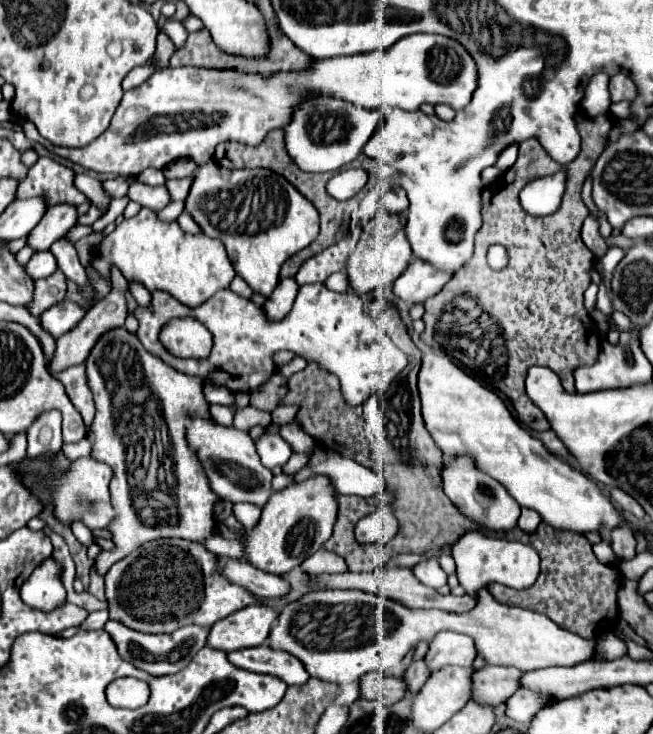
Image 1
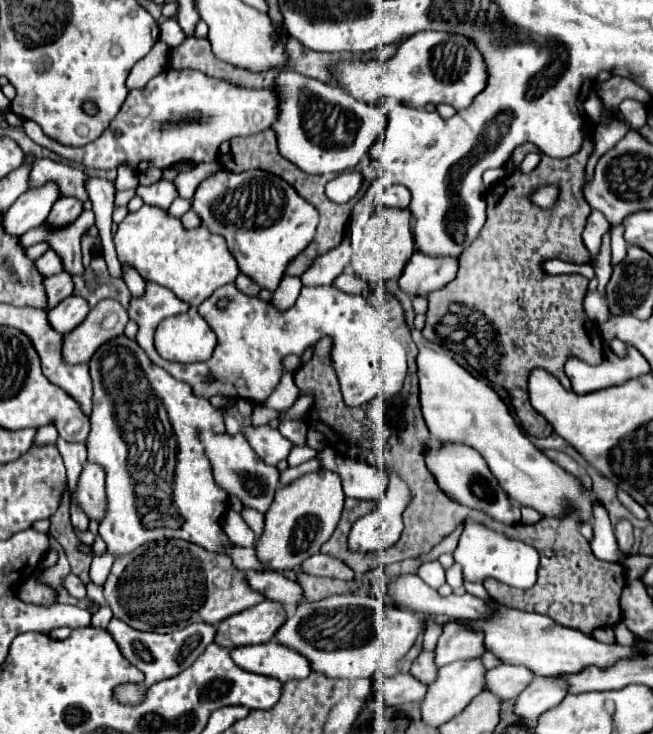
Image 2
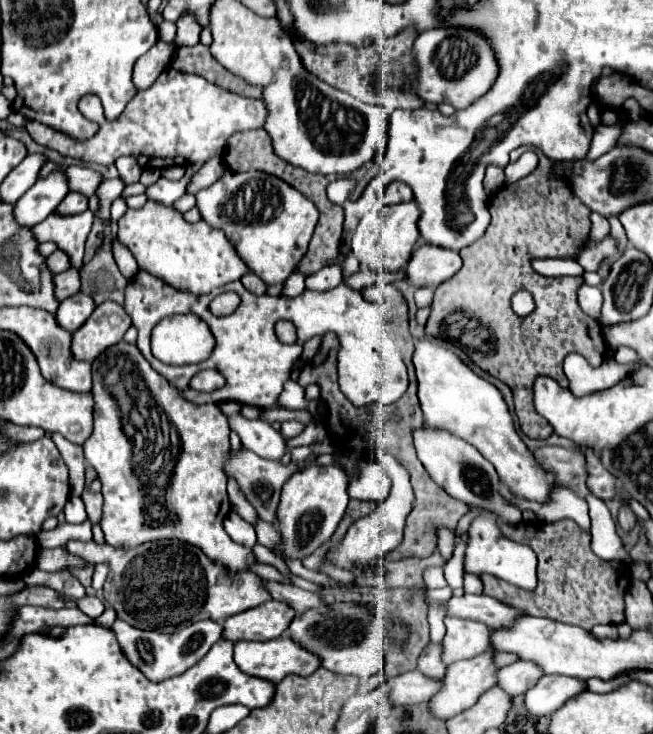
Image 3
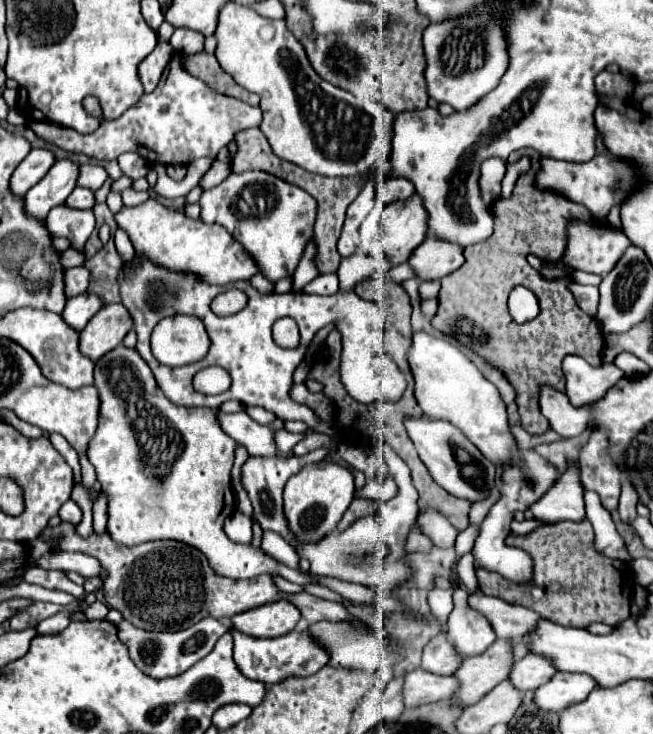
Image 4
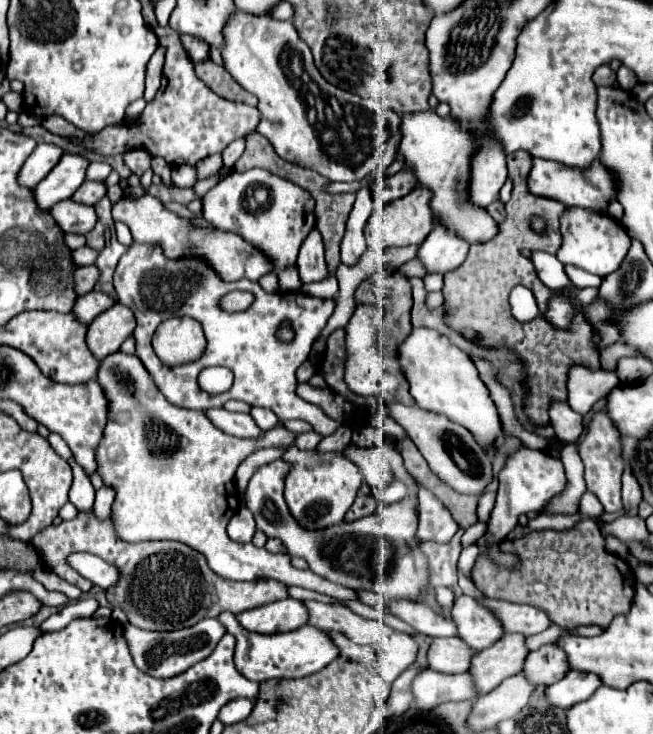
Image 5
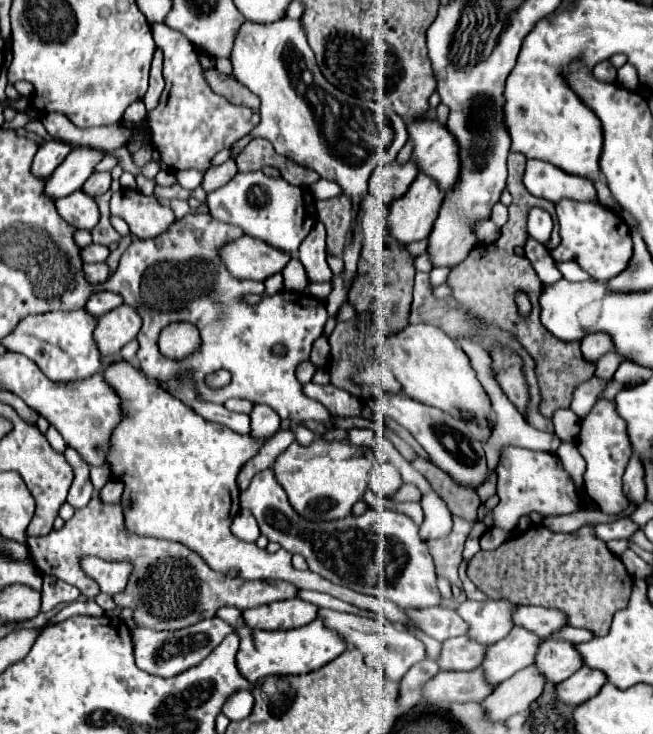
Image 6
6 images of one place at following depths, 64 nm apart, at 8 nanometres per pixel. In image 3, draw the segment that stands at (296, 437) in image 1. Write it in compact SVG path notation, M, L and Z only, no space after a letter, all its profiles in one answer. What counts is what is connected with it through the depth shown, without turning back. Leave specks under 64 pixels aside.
M282 422L282 428L280 428L280 434L284 434L284 438L292 438L296 434L300 434L304 430L304 424L300 422Z

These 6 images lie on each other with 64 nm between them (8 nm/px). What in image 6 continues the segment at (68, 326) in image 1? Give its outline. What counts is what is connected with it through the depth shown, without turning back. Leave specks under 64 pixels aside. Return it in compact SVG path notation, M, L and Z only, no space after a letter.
M94 292L94 296L90 296L90 300L84 304L84 310L90 312L94 318L100 318L102 314L110 312L118 304L122 304L122 298L118 294L114 294L114 292Z

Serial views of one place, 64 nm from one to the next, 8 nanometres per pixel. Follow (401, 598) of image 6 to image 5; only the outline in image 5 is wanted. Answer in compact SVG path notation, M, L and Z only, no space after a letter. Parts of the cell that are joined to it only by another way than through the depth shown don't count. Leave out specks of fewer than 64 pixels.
M392 446L386 450L386 456L390 460L390 466L394 468L396 480L406 482L406 486L412 486L412 494L406 496L406 500L384 504L376 510L376 514L364 516L350 524L336 524L316 532L300 528L286 510L286 502L282 496L284 480L292 468L292 464L288 464L284 458L256 468L246 488L246 506L254 514L258 528L268 538L280 538L286 544L290 556L304 558L314 574L346 588L374 590L382 598L404 598L416 602L426 590L428 580L426 556L414 542L418 526L418 486L406 472L402 456Z

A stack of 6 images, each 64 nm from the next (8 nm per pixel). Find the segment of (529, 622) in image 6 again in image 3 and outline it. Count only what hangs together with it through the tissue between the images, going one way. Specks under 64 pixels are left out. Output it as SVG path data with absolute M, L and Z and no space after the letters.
M464 594L462 598L452 596L446 602L446 614L458 616L458 618L478 620L478 622L484 622L488 628L500 628L500 626L508 626L524 612L520 612L512 606L506 606L490 596L484 596L484 594L482 596Z

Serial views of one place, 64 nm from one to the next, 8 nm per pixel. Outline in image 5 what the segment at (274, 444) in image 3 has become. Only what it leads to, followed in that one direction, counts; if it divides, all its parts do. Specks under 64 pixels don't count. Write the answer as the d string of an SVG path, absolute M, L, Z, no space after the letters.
M210 408L206 410L206 416L214 422L214 426L218 426L222 432L238 436L238 438L260 438L264 434L264 430L258 428L258 424L254 424L250 414L238 414L238 412L228 412L224 408Z

